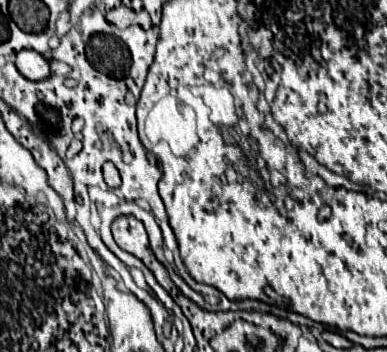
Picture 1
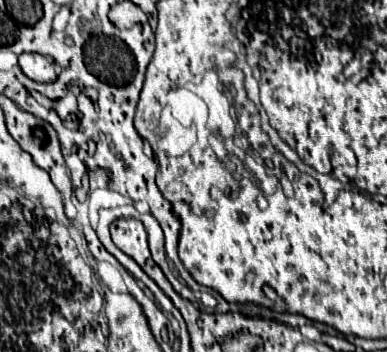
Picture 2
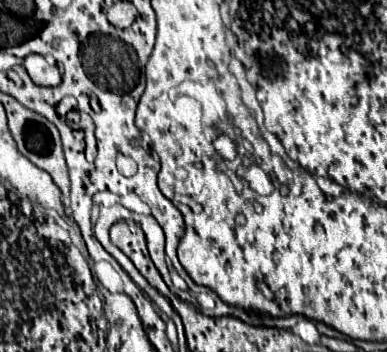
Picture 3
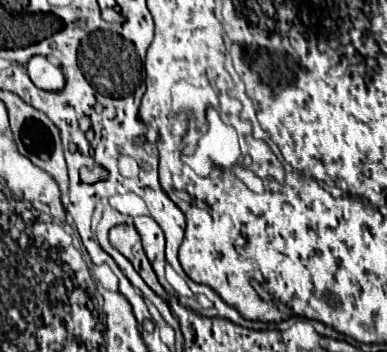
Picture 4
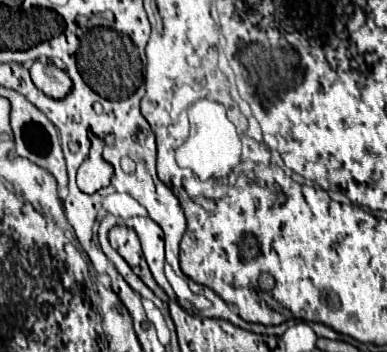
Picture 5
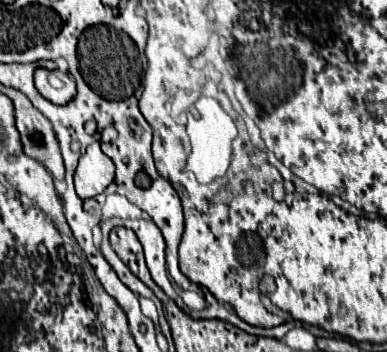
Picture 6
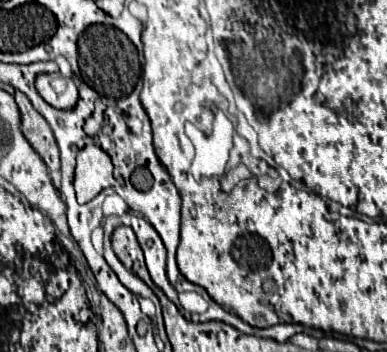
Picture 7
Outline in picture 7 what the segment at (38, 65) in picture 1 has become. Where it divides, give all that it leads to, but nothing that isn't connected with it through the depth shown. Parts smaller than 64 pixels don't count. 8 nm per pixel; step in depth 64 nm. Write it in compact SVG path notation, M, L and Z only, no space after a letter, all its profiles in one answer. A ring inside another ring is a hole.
M60 72L40 74L36 78L36 90L50 106L60 108L60 110L74 108L78 100L78 88L76 88L74 78L66 78Z

